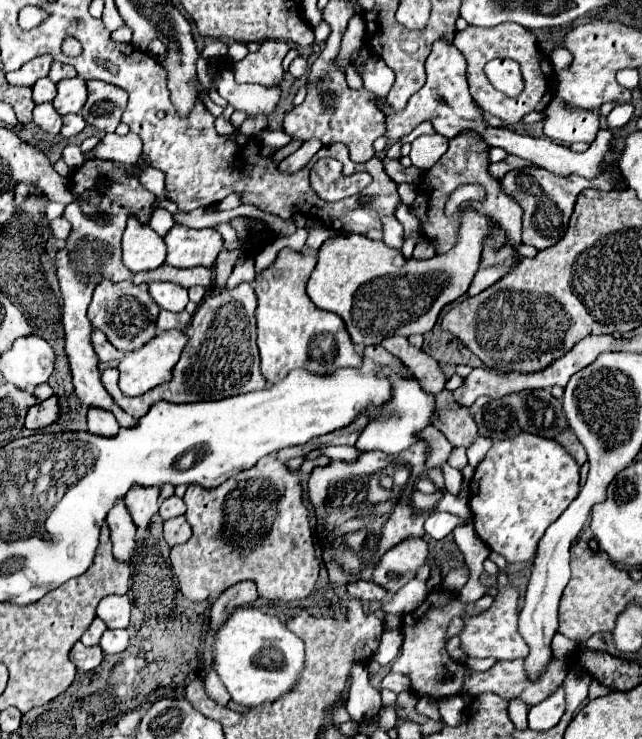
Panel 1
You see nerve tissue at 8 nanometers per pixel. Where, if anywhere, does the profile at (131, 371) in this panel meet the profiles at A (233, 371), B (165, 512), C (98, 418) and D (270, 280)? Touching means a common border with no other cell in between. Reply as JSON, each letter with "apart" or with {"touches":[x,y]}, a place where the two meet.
{"A":{"touches":[156,385]},"B":"apart","C":"apart","D":"apart"}

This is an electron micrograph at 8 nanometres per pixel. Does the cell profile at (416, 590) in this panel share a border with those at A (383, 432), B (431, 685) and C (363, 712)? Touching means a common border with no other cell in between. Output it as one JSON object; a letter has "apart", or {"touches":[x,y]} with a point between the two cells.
{"A":"apart","B":{"touches":[416,607]},"C":"apart"}

